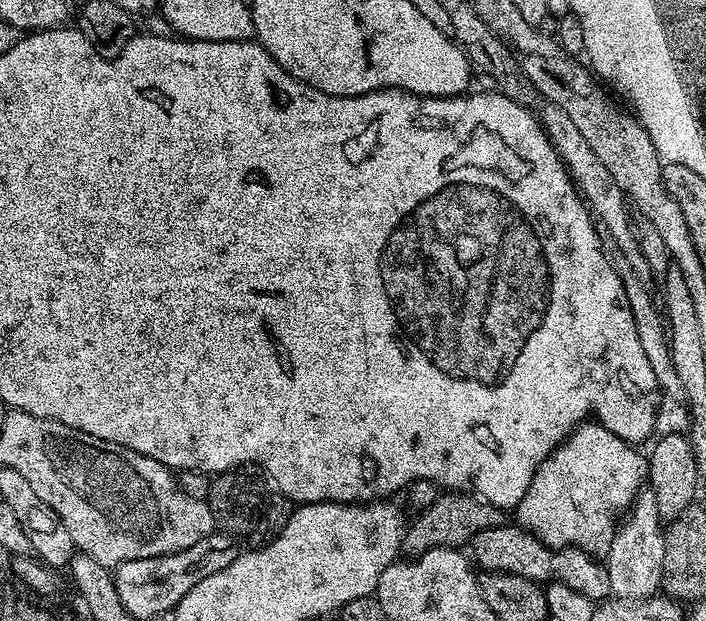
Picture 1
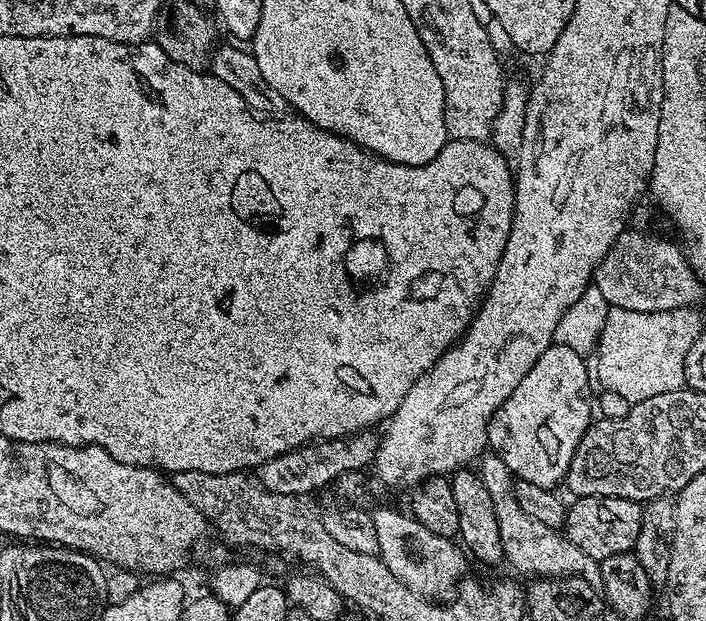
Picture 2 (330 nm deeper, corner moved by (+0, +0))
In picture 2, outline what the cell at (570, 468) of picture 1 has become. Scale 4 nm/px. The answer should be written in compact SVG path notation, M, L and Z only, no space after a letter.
M553 342L546 354L542 354L542 358L530 366L530 374L518 382L514 394L510 394L510 398L506 398L506 402L502 402L502 406L498 406L490 418L487 447L500 455L516 480L551 489L563 481L574 458L574 450L578 450L578 442L582 442L582 434L586 434L588 425L594 419L594 404L588 401L590 387L584 362L585 357L570 350L568 346Z

